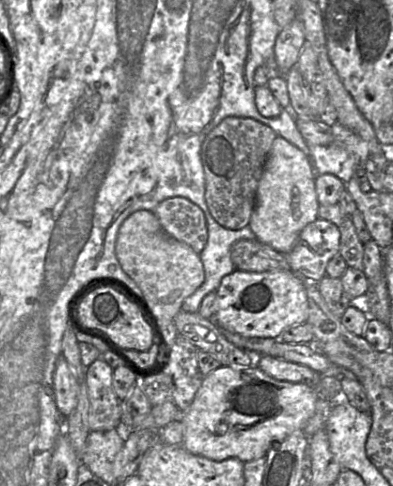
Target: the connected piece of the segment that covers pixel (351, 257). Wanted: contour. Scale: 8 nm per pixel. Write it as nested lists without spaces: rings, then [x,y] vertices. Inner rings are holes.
[[[339,204],[320,205],[318,217],[335,224],[340,232],[339,253],[348,267],[363,270],[364,245],[356,233],[352,217],[346,215]]]

